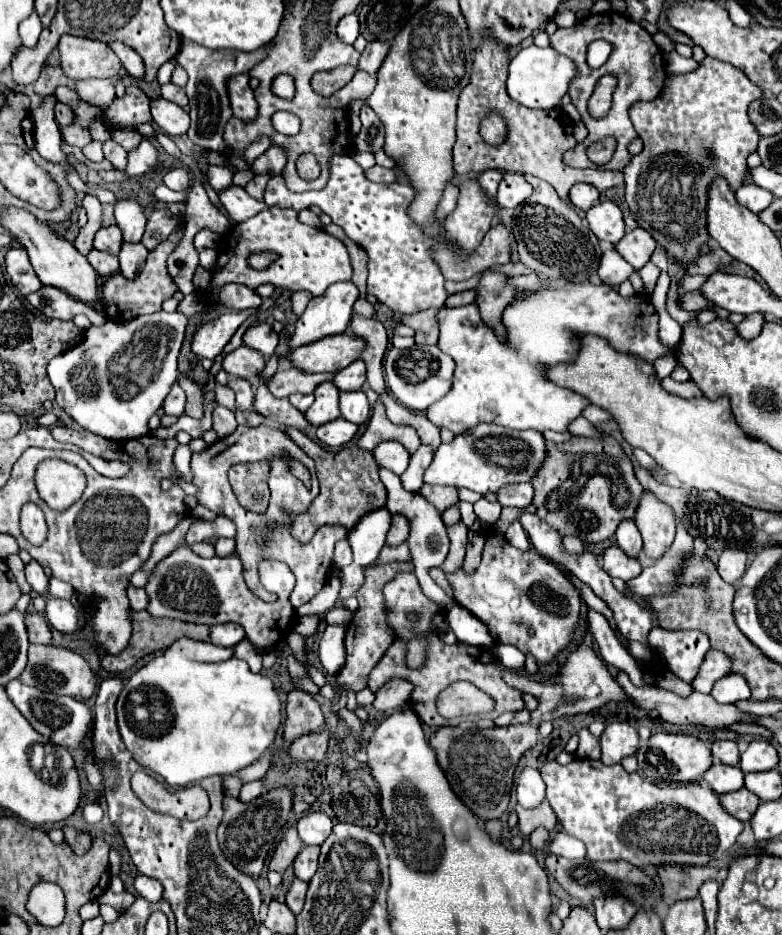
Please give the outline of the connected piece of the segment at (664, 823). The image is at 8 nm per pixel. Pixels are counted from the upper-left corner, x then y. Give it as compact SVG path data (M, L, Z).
M575 758L565 766L557 760L551 760L541 768L541 776L547 784L547 800L557 816L559 826L587 846L587 856L591 860L627 860L635 866L705 866L723 856L743 832L743 822L723 810L717 794L711 788L695 782L657 786L641 778L637 772L627 774L621 764L605 766L601 760L591 758Z

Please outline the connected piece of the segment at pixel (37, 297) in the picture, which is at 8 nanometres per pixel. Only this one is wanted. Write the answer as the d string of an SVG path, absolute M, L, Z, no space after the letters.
M43 286L39 292L27 296L27 300L33 308L37 308L47 318L73 320L73 316L85 314L91 320L91 324L95 324L95 326L105 322L105 316L97 314L95 310L83 308L83 304L75 304L75 300L71 300L71 296L63 296L63 292L59 292L55 288L45 288Z

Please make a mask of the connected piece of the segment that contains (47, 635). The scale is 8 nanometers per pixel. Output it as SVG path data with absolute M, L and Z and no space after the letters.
M33 612L27 616L27 632L29 632L29 642L33 642L33 644L51 644L53 642L51 628L43 614Z

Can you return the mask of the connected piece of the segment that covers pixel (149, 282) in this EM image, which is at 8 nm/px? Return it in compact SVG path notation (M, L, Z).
M177 228L171 236L161 240L155 250L149 252L147 262L145 262L143 272L139 274L139 278L125 280L121 274L115 274L115 276L111 276L111 280L105 280L105 284L101 286L101 292L103 292L103 300L105 300L107 318L131 320L131 318L135 318L139 314L153 314L153 312L161 310L163 300L171 298L173 290L175 290L173 278L167 272L167 256L179 246L179 242L183 240L183 232L185 232L183 228Z

